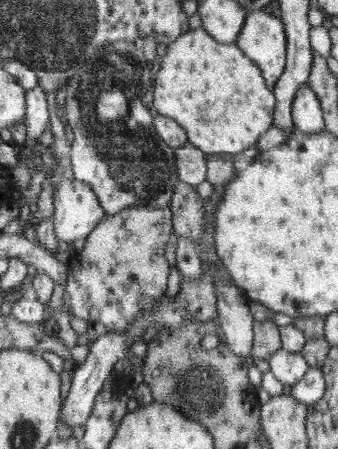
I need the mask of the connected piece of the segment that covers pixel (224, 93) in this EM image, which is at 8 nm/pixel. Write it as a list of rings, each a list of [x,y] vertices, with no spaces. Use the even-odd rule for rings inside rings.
[[[205,27],[195,28],[178,37],[166,49],[160,69],[154,79],[154,108],[161,115],[175,119],[189,133],[192,145],[206,155],[231,154],[248,151],[257,145],[269,129],[274,128],[274,112],[278,101],[273,90],[267,86],[262,69],[235,44],[218,42]]]

